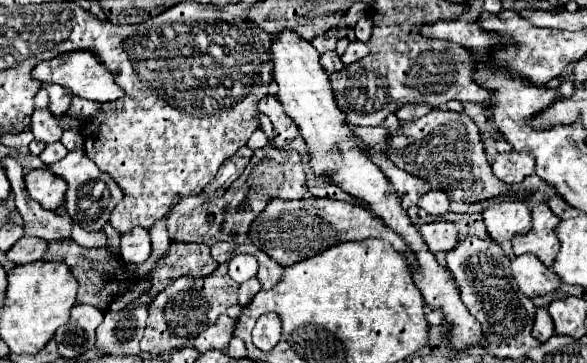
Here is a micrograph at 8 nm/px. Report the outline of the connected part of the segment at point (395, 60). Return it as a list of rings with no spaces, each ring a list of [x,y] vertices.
[[[418,26],[410,30],[396,28],[394,34],[386,38],[370,38],[370,54],[352,66],[330,76],[332,90],[336,94],[336,102],[340,110],[344,110],[350,126],[380,126],[390,112],[396,112],[404,104],[428,104],[430,108],[446,108],[446,102],[486,102],[486,90],[472,82],[474,62],[472,54],[468,54],[462,46],[456,46],[448,40],[430,40],[420,36]]]

